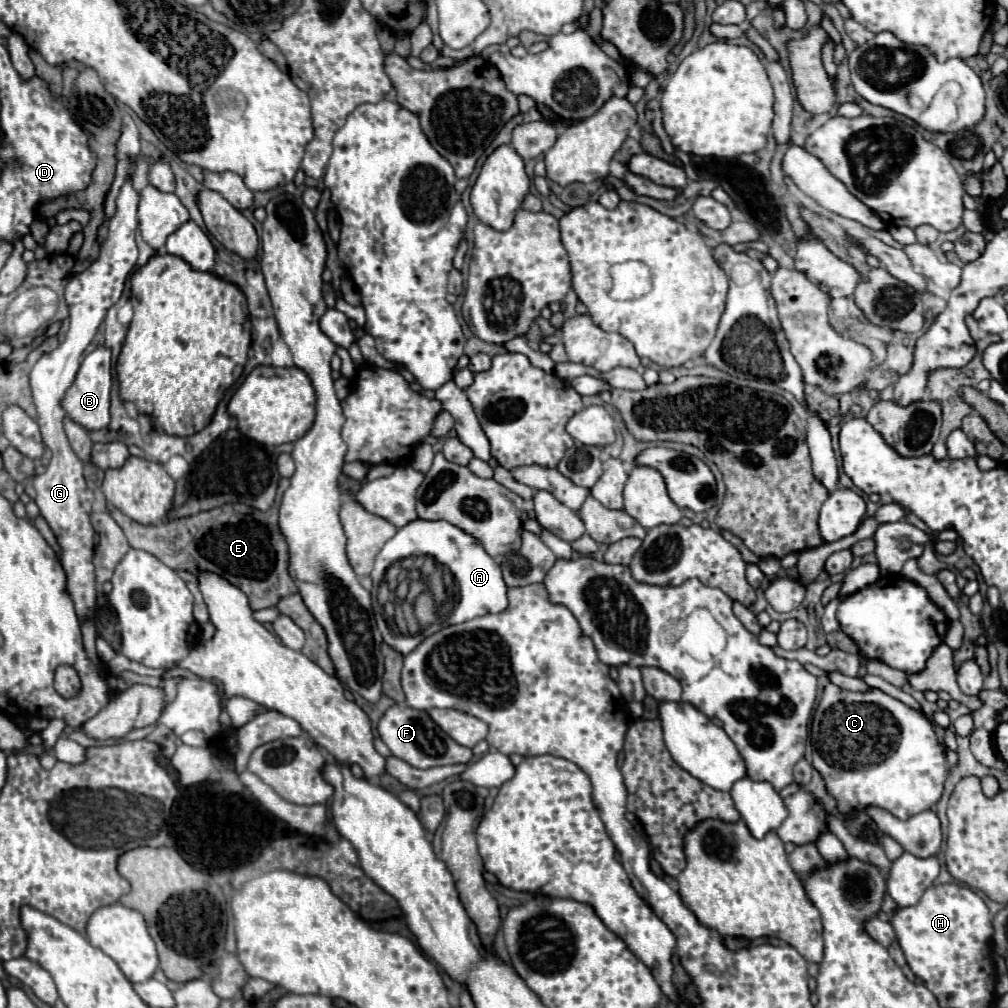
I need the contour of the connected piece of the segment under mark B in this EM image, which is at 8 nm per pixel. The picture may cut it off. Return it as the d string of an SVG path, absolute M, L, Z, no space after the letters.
M102 346L90 352L82 360L78 376L70 386L70 390L66 392L66 398L62 404L66 414L74 422L86 426L88 430L100 430L110 424L110 392L112 392L112 352L110 348Z

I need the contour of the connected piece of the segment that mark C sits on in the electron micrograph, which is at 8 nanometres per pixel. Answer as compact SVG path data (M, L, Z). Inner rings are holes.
M828 684L814 712L812 746L812 764L820 772L828 794L834 796L838 812L844 816L854 818L856 810L864 812L868 806L878 806L900 820L908 820L918 812L934 808L942 796L948 764L944 750L938 744L934 722L924 714L924 710L914 710L878 688L870 688L868 692L850 692Z

